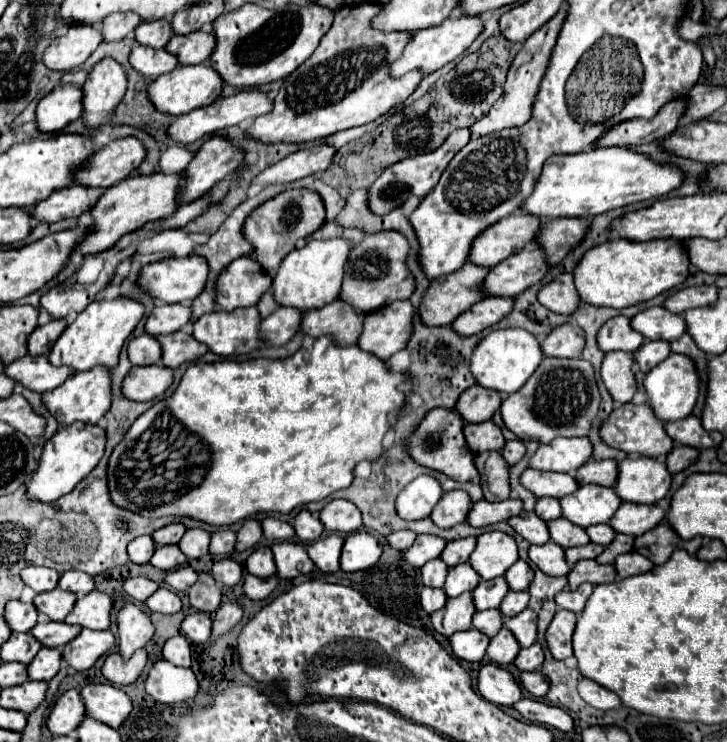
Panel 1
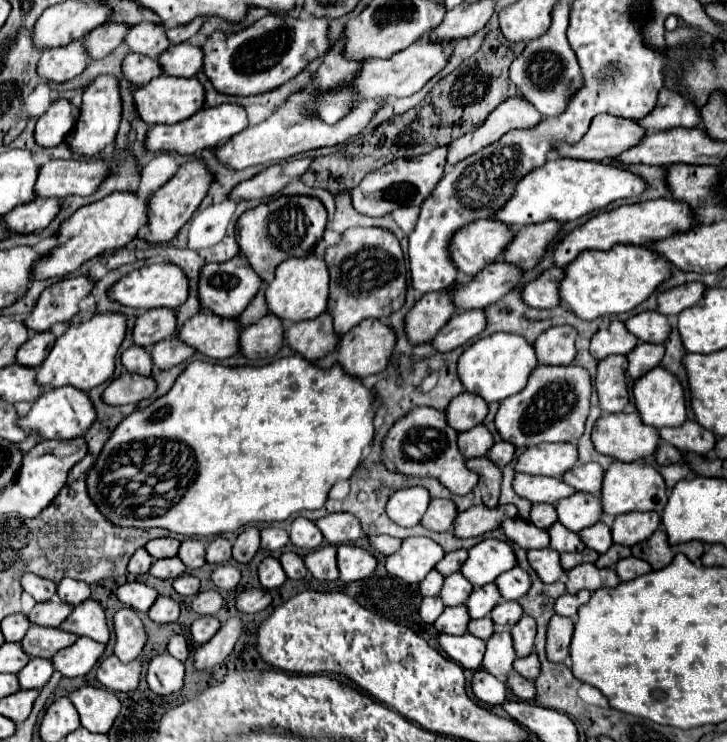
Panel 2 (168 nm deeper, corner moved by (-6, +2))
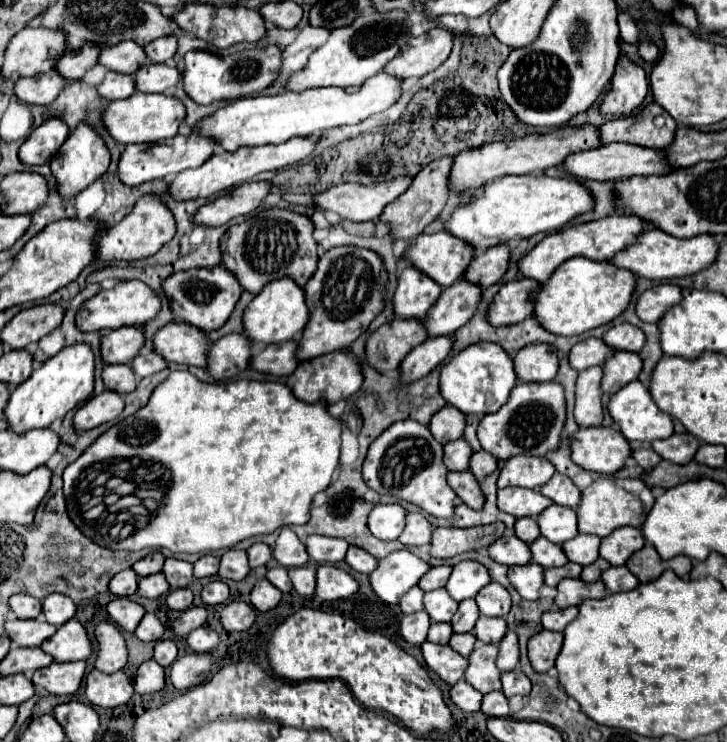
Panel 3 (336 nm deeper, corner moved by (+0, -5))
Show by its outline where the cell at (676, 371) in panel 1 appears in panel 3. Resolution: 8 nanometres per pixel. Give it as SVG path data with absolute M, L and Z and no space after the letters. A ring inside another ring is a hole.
M632 381L628 383L624 389L620 389L618 393L612 395L610 403L608 403L608 411L616 423L616 427L620 429L620 433L628 439L628 441L654 441L654 439L668 439L674 433L674 425L672 425L672 417L664 411L660 411L648 391L648 387L642 381Z

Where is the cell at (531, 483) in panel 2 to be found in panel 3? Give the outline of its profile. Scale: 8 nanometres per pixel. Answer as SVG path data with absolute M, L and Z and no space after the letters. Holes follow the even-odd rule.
M506 487L498 491L498 507L510 515L516 515L518 519L536 517L550 505L552 505L552 499L540 495L538 489Z

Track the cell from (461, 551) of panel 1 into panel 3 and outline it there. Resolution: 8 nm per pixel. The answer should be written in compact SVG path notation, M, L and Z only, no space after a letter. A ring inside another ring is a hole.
M440 565L440 567L432 567L422 579L420 579L420 589L424 591L432 591L432 589L438 589L438 587L444 587L448 577L452 573L452 567L450 565Z

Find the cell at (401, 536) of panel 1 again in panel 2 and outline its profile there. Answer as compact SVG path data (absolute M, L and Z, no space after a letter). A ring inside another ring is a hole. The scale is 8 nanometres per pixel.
M370 536L370 546L372 546L376 552L384 554L384 556L394 554L394 552L400 548L400 544L402 544L402 540L392 538L392 536Z

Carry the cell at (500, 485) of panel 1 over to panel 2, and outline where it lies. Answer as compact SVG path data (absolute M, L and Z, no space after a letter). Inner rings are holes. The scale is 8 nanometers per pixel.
M472 458L472 460L466 460L466 468L470 472L476 472L480 476L480 484L486 486L488 498L484 498L484 504L488 508L498 506L500 480L502 480L502 472L498 470L498 466L490 464L490 460L486 460L486 458Z

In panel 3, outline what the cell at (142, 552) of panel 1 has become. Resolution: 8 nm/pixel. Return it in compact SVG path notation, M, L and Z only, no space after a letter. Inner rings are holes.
M124 569L110 581L110 591L118 597L128 597L138 591L138 575L132 569Z

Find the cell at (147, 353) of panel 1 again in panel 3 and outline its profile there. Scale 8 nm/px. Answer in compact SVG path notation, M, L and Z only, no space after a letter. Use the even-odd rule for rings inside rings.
M128 363L120 365L106 365L102 371L102 379L106 383L106 389L130 393L136 389L136 375Z

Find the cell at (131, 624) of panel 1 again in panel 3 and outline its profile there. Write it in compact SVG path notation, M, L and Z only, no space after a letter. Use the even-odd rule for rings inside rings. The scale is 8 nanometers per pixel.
M102 621L96 627L96 639L98 639L98 653L96 653L94 667L104 673L116 673L124 669L124 665L128 663L128 651L120 627Z

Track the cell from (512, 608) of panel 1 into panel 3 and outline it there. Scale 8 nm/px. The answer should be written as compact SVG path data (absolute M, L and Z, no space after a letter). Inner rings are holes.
M480 617L476 621L476 627L474 627L474 635L476 639L480 639L482 643L498 643L504 635L506 635L506 619L486 619L486 617Z

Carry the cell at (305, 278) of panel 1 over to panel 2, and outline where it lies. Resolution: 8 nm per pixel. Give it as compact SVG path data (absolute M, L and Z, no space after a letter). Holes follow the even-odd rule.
M314 254L306 258L284 260L282 264L278 264L276 276L268 284L264 296L266 296L268 314L274 314L284 322L302 322L318 318L326 310L328 302L328 272L324 260L316 258Z

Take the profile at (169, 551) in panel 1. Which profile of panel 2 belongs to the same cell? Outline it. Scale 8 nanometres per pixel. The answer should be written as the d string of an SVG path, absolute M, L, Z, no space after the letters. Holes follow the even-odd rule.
M178 556L174 558L166 558L166 560L154 560L152 562L152 568L150 568L150 574L154 578L160 578L160 580L168 580L168 578L178 578L184 574L184 564L178 560Z

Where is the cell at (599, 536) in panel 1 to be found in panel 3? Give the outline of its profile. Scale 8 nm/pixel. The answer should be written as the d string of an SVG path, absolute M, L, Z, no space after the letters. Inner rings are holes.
M578 535L562 545L568 561L578 563L582 567L594 563L594 559L600 557L598 547L600 547L600 539L596 539L596 535Z

